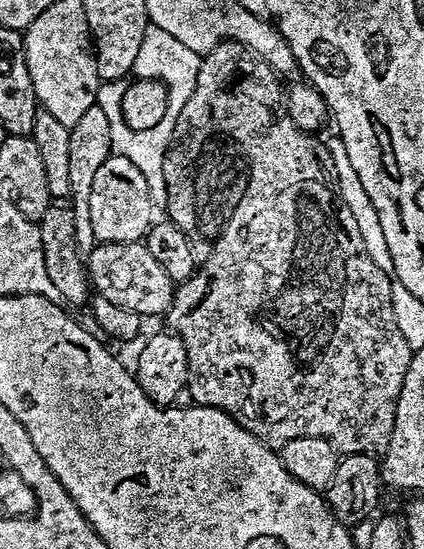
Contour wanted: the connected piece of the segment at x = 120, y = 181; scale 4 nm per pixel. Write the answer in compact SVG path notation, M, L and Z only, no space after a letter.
M114 154L107 158L103 166L96 171L95 178L92 179L90 210L94 238L102 244L135 244L144 241L155 223L155 216L153 216L155 205L151 190L147 186L147 178L130 158Z

